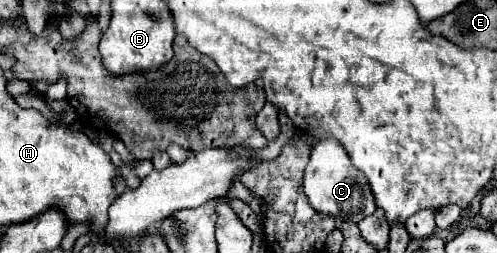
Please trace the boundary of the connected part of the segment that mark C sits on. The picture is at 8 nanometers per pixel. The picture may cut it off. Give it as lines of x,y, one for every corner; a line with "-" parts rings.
318,140
310,154
310,162
304,170
304,194
310,200
310,206
320,214
332,214
334,218
358,224
362,218
374,214
376,204
366,184
366,178
356,170
346,156
346,150
338,140

